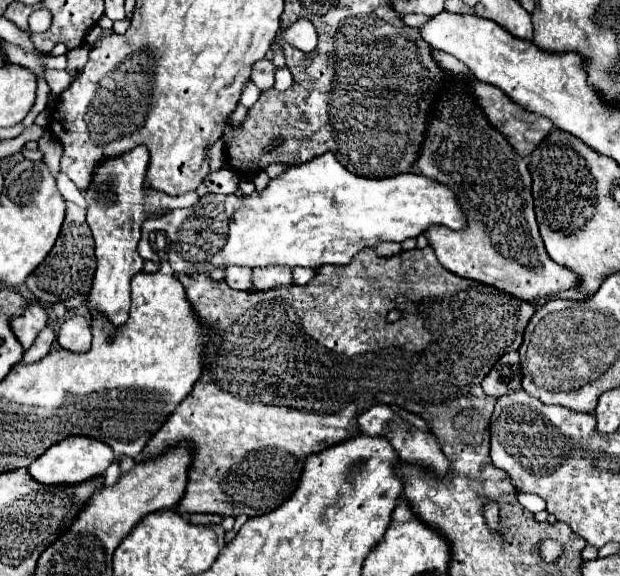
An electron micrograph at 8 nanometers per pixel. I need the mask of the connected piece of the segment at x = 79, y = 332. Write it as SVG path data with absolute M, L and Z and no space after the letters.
M75 314L63 322L57 334L59 346L73 352L87 352L91 348L91 324L85 316Z

